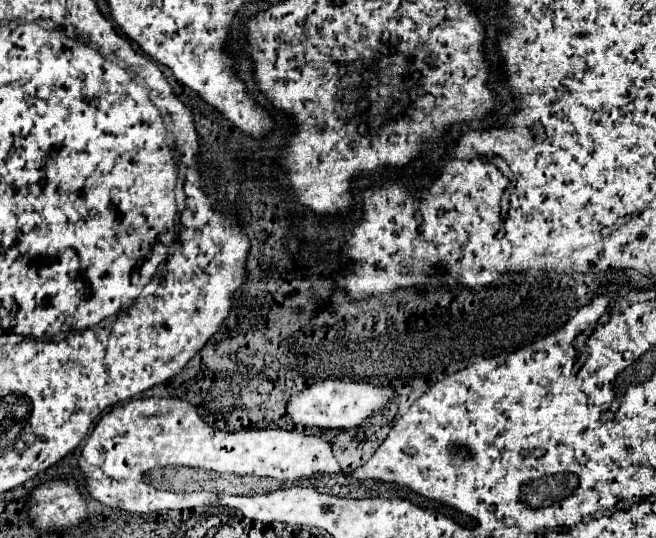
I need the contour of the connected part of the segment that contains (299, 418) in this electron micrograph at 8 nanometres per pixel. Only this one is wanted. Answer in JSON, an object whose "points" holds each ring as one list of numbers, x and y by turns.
{"points":[[327,379,307,387,303,393,293,395,289,401,289,415,295,423,307,427,331,427,331,429,355,429,365,417,373,415,373,411,381,409,385,403,393,399,393,387,375,387,369,383,357,381,341,381]]}

